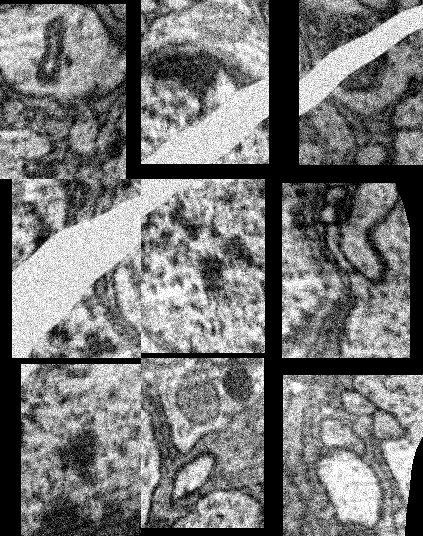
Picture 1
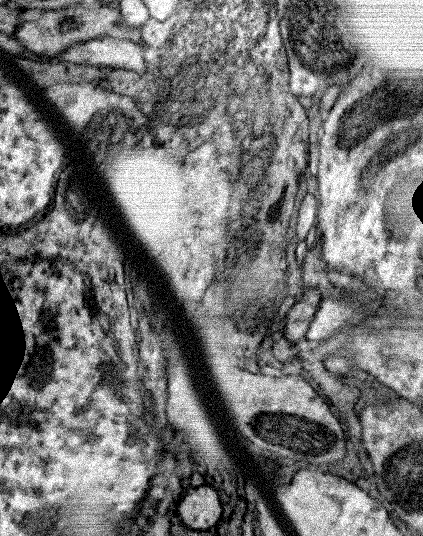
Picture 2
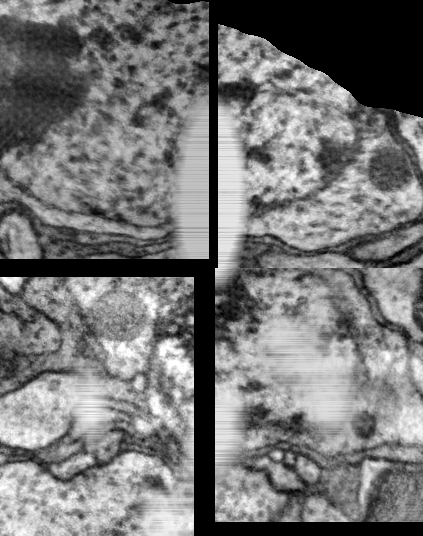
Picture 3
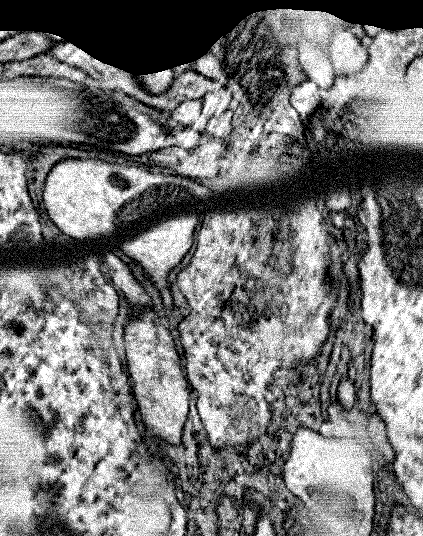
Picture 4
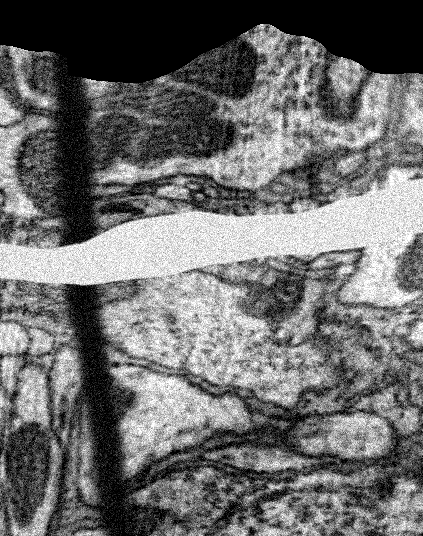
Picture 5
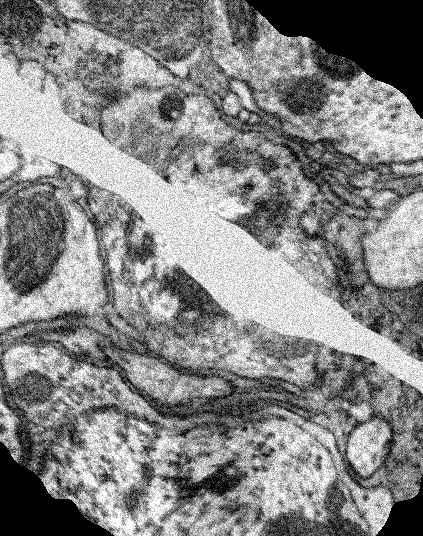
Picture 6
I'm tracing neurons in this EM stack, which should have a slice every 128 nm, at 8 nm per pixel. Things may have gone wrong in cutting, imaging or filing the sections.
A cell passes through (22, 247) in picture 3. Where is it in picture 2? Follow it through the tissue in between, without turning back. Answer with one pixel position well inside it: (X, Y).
(202, 508)

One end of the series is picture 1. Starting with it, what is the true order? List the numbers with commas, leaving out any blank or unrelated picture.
1, 3, 6, 4, 5, 2

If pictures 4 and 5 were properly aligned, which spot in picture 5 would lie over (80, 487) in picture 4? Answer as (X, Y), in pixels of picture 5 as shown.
(411, 520)

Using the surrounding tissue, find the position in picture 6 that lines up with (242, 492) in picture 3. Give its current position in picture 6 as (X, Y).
(299, 93)

